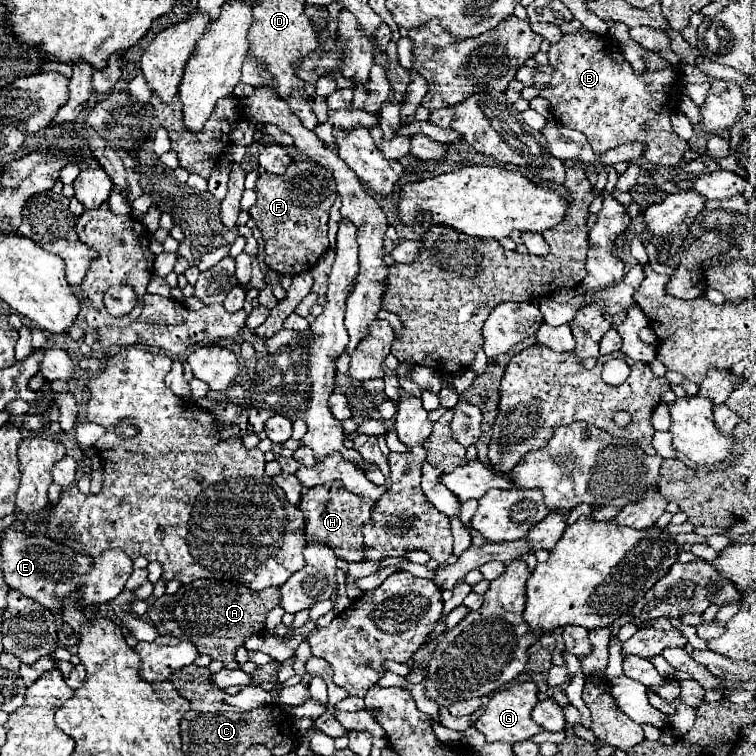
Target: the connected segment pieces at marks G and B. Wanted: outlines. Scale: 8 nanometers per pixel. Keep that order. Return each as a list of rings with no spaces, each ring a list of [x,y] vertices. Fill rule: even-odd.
[[[524,681],[524,683],[518,683],[514,687],[508,687],[504,691],[498,691],[494,693],[488,701],[486,701],[486,707],[484,707],[484,713],[478,717],[478,721],[474,723],[474,727],[486,737],[488,743],[492,741],[502,741],[502,743],[518,743],[518,741],[526,741],[530,737],[534,737],[536,733],[542,731],[540,725],[536,725],[530,717],[532,709],[536,707],[538,703],[538,689],[536,689],[536,683],[534,681]]]
[[[590,33],[564,35],[548,51],[550,65],[562,71],[564,83],[554,89],[540,89],[540,97],[550,101],[558,123],[584,133],[596,153],[606,153],[626,143],[642,143],[646,145],[640,155],[642,161],[666,167],[680,165],[684,153],[690,151],[690,143],[680,139],[670,123],[670,115],[678,105],[676,69],[668,65],[662,71],[646,71],[644,77],[636,77],[622,49],[614,45]]]

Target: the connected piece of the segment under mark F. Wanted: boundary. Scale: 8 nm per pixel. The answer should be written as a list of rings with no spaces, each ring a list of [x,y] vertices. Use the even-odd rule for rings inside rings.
[[[296,161],[284,175],[262,171],[256,193],[258,199],[250,209],[250,217],[262,231],[266,265],[280,275],[310,271],[318,257],[328,249],[328,211],[338,197],[332,173],[312,161]]]

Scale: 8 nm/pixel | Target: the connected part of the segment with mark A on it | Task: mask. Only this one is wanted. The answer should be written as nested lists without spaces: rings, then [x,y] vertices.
[[[196,579],[188,585],[180,585],[174,595],[162,595],[148,609],[148,619],[158,627],[160,635],[174,635],[178,639],[192,641],[198,653],[210,655],[214,661],[228,665],[236,649],[246,643],[248,637],[264,633],[266,613],[280,601],[280,589],[252,591],[238,581]]]

